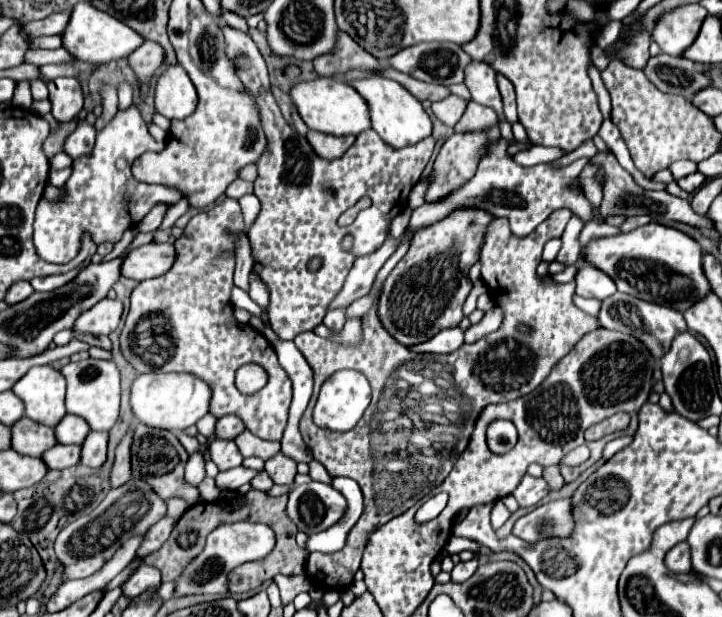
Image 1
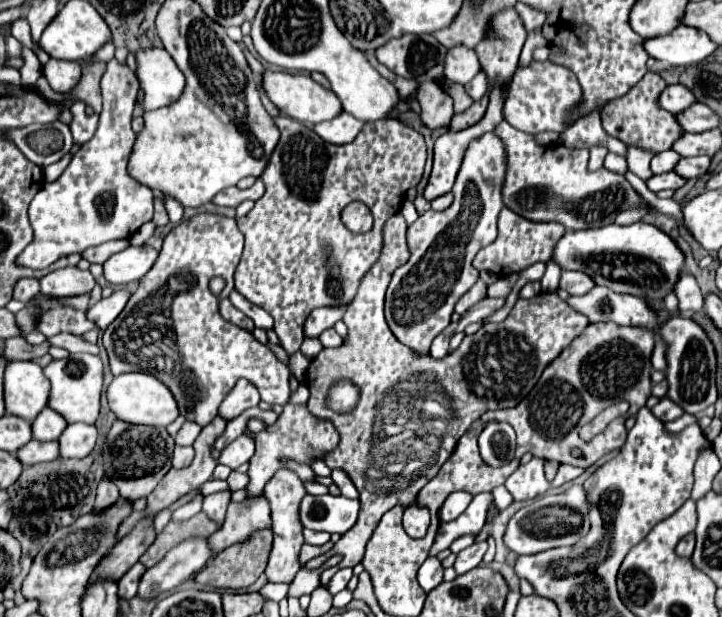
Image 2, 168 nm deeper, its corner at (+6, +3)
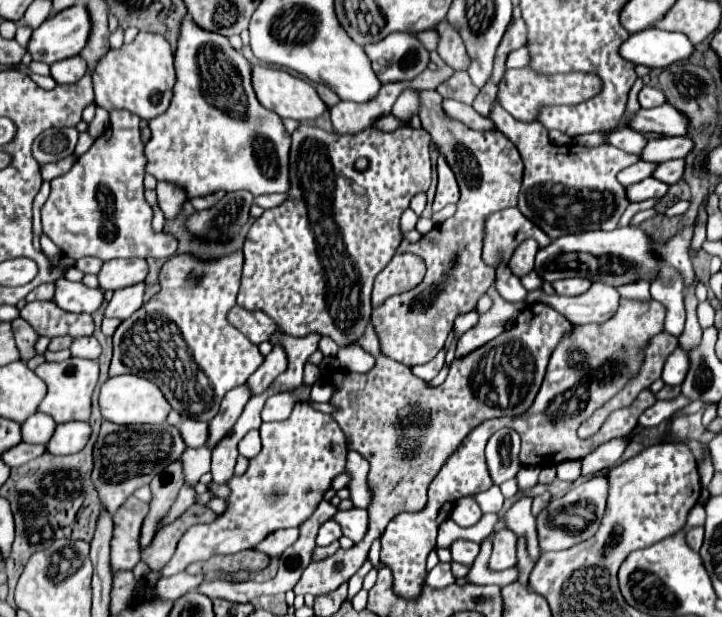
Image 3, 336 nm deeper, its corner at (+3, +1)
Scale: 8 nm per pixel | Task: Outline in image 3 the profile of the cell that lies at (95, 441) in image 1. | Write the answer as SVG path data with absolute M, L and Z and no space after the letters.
M87 422L57 424L57 428L55 428L55 432L45 448L55 456L75 454L87 444L89 434L91 434L91 426Z

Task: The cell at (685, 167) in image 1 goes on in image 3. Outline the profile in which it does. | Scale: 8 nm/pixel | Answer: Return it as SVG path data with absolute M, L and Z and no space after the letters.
M639 160L637 164L623 168L623 170L617 174L617 180L619 180L623 186L635 184L635 182L639 182L639 180L651 176L651 172L655 170L655 166L657 166L657 164L651 164L651 162L643 162L643 160Z

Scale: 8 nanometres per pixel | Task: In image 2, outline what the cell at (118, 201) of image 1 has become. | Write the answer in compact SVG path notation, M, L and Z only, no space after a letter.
M116 60L108 62L108 68L102 76L102 98L104 98L104 108L100 112L100 122L94 138L86 144L80 146L80 150L72 156L68 168L64 174L50 184L44 184L42 190L32 198L30 202L30 226L34 230L34 238L30 246L18 256L18 264L28 266L28 268L46 268L52 262L56 262L62 256L74 254L74 252L84 252L90 246L98 246L108 240L118 240L118 238L130 238L142 224L152 220L154 212L154 194L150 188L142 186L136 182L128 170L126 162L132 152L132 146L136 142L136 134L130 126L132 122L132 110L136 104L136 92L138 92L138 80L132 74L128 66L120 66Z

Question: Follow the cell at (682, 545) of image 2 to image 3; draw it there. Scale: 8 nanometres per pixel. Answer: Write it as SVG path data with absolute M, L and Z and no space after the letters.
M697 526L697 528L691 528L689 532L687 532L687 544L689 544L689 548L693 548L695 552L699 552L699 548L701 548L701 544L703 544L703 526Z

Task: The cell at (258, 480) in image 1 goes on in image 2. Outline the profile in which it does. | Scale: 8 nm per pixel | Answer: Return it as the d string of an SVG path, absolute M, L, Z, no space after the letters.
M232 472L228 476L228 484L230 484L230 490L240 490L240 488L246 488L246 482L248 482L248 474L242 474L242 472Z

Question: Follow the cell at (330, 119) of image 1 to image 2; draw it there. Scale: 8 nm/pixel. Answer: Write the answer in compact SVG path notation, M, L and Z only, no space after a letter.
M264 72L264 90L268 98L278 106L278 110L298 122L304 124L318 124L328 122L330 118L336 118L342 112L342 104L338 102L338 96L314 82L310 76L304 74L288 74L288 72Z

